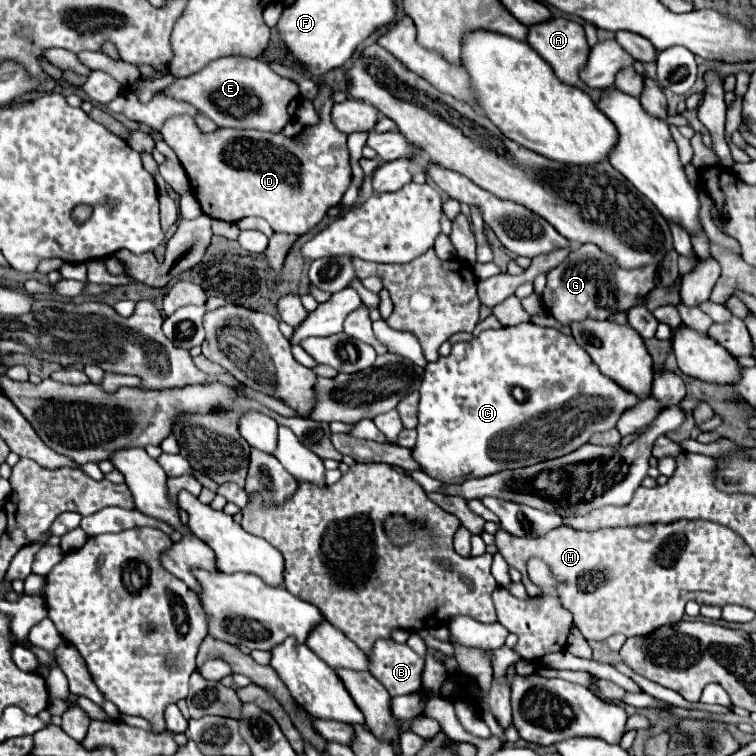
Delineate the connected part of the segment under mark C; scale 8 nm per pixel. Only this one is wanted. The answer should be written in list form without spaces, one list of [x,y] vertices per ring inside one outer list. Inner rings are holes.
[[[520,323],[516,327],[500,327],[496,331],[484,331],[478,337],[474,337],[468,343],[456,343],[452,345],[452,353],[448,357],[440,357],[434,363],[426,365],[426,373],[420,385],[420,405],[418,405],[418,441],[412,449],[412,459],[420,465],[420,469],[432,477],[438,479],[442,483],[462,483],[464,479],[482,479],[484,475],[496,475],[496,471],[506,471],[506,469],[516,469],[516,467],[526,467],[532,463],[542,463],[548,459],[556,459],[562,455],[568,455],[572,451],[576,451],[578,447],[582,447],[584,443],[588,443],[592,433],[598,431],[608,431],[616,425],[616,421],[620,419],[622,411],[632,409],[632,405],[636,405],[638,399],[630,393],[624,391],[624,387],[612,383],[612,379],[608,379],[606,375],[600,373],[600,369],[592,363],[592,359],[582,351],[582,347],[568,335],[560,333],[558,329],[550,329],[550,327],[538,327],[534,323]],[[520,387],[524,391],[524,401],[516,401],[512,397],[512,389]]]

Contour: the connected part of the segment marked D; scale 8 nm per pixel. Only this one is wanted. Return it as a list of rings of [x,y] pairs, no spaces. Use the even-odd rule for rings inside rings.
[[[322,85],[320,95],[314,99],[320,123],[314,127],[306,127],[304,133],[292,139],[284,137],[282,133],[272,135],[262,131],[238,131],[238,129],[216,129],[214,133],[202,133],[196,127],[194,117],[190,115],[174,115],[172,119],[166,119],[164,125],[158,129],[158,133],[168,143],[168,147],[178,155],[182,167],[190,177],[192,191],[208,217],[226,223],[236,223],[244,217],[262,217],[270,223],[274,231],[304,235],[324,219],[330,207],[336,207],[340,203],[352,181],[346,135],[340,133],[330,121],[330,109],[334,105],[330,95],[332,91],[326,85]]]

